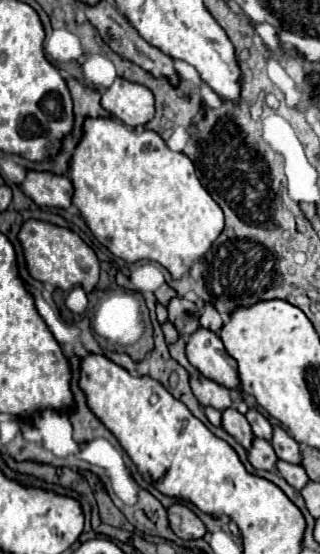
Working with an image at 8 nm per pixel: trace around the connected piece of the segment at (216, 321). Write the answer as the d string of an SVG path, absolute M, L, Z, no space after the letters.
M201 303L201 317L199 317L199 323L201 323L201 327L207 327L207 329L211 329L211 331L219 331L221 329L221 325L223 325L223 319L221 319L221 315L217 313L217 309L215 309L215 305L213 303Z

